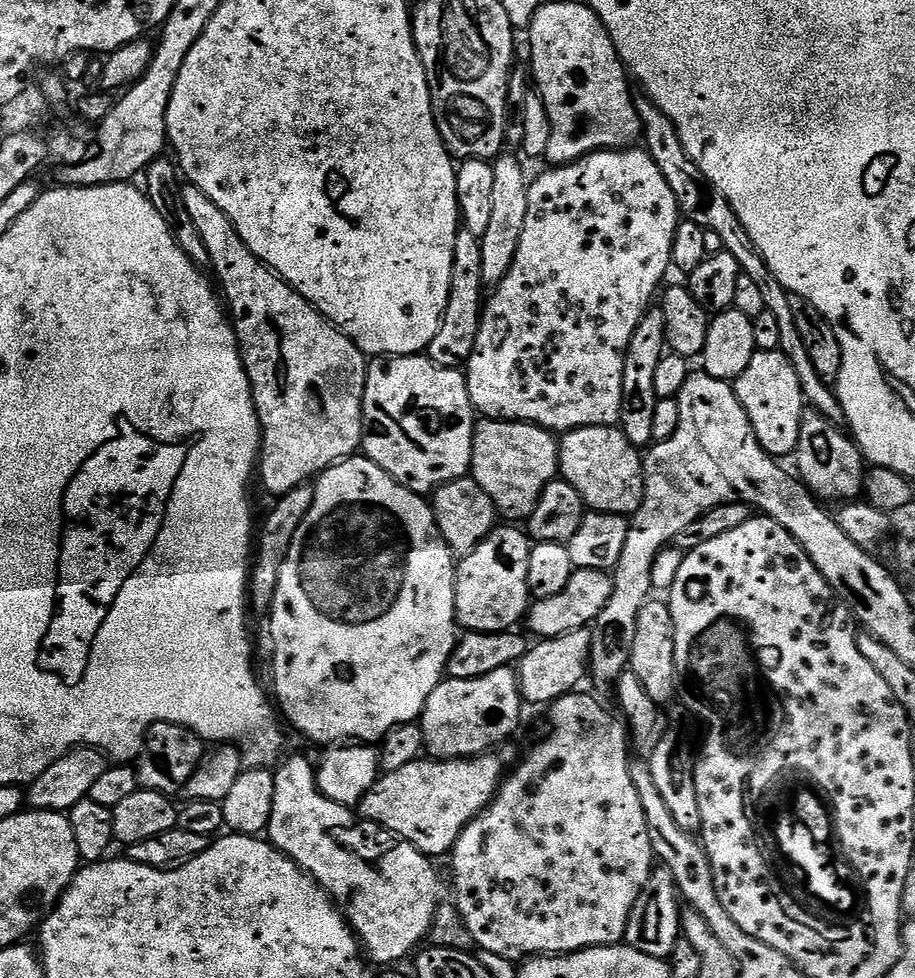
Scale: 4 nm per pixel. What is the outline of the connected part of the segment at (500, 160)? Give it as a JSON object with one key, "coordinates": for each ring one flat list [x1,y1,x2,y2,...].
{"coordinates":[[508,155,497,156,492,164,494,191,490,193,490,222,486,226,486,234,480,237,482,274,485,285,488,286,499,285,500,281,506,278,514,262,514,254,518,254,518,240,522,238,522,229,526,226,526,210,530,207,530,194,528,193,530,176,524,173,519,155,516,155,518,157]]}

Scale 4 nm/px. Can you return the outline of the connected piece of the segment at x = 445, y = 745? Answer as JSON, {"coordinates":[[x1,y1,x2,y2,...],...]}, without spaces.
{"coordinates":[[512,668,494,670,473,680,445,678,420,714,423,751,437,760,462,760,487,753,491,744,502,743,519,726,520,708,520,682]]}

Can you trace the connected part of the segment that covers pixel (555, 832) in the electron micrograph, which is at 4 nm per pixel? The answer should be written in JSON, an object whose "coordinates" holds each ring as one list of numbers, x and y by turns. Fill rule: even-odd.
{"coordinates":[[573,690,569,692,568,695,560,696,557,700,552,701,547,712,549,711,548,724,553,728,553,732,550,733,541,744,534,745,533,748,525,754,524,761,522,761,513,772,511,769,511,771,503,777,502,783,497,787,492,799,488,801,487,808,483,808,482,811,460,831,460,837,452,847,450,853,450,861,452,860,452,896,456,899,456,901,454,901,456,915,460,917,460,923,464,925,464,929,468,932,469,941,471,941,473,945,477,944,477,949,479,949,480,952,489,952,490,954,497,955,499,958,508,959,513,962,524,962,529,958,535,958,537,956,558,956,569,952,582,952,586,948,607,948,609,946,619,945,626,934,626,926,628,925,630,914,634,910,634,902,638,902,638,894,642,894,646,882,651,878,654,871,652,843,650,842,650,834,646,830,646,814,642,810,642,798,638,798,638,790,634,790,634,782,630,778,630,757,628,757,628,748,624,745,624,736,610,721,608,721,608,716,604,713,603,706,595,700,597,697,595,695,592,695,593,697,583,696,582,693,583,691],[544,768,552,769,544,776]]}

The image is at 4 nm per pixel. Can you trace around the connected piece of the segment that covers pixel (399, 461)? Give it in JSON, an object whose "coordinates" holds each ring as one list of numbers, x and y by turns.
{"coordinates":[[424,354,378,356,369,363,364,387,362,452,403,488,431,494,444,484,465,479,472,466,472,439,477,423,478,416,468,393,468,378,461,369,438,366]]}

